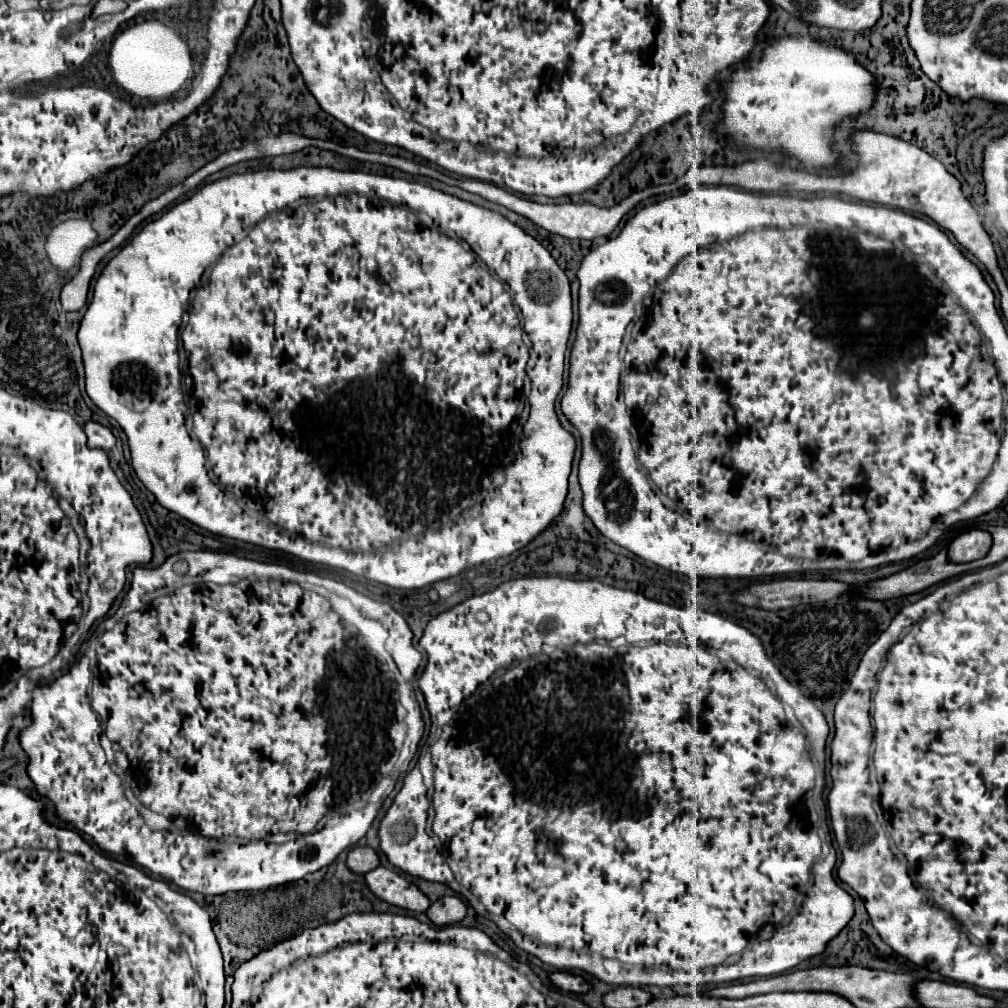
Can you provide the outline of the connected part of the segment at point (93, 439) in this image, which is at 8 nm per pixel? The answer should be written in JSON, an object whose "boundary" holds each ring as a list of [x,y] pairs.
{"boundary":[[[92,420],[86,422],[86,424],[84,424],[84,432],[86,432],[86,436],[88,436],[88,448],[112,450],[114,444],[116,444],[114,434],[112,434],[106,426],[102,426],[102,424],[98,424],[98,422],[92,422]]]}

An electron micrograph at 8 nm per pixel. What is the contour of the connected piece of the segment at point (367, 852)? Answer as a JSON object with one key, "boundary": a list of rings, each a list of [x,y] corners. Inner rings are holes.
{"boundary":[[[356,846],[348,852],[346,866],[356,874],[366,874],[366,872],[374,870],[376,866],[380,866],[380,860],[378,860],[378,854],[372,848]]]}

